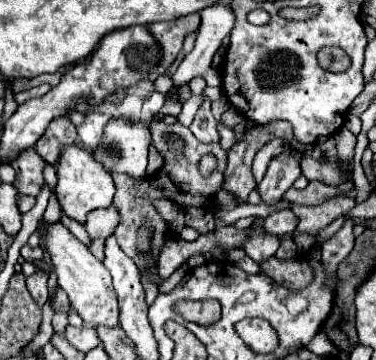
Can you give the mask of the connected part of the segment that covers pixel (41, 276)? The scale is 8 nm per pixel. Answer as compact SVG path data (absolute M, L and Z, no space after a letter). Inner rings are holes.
M37 268L35 274L27 276L27 288L33 296L35 302L39 302L39 306L43 306L47 302L47 270L45 268Z

